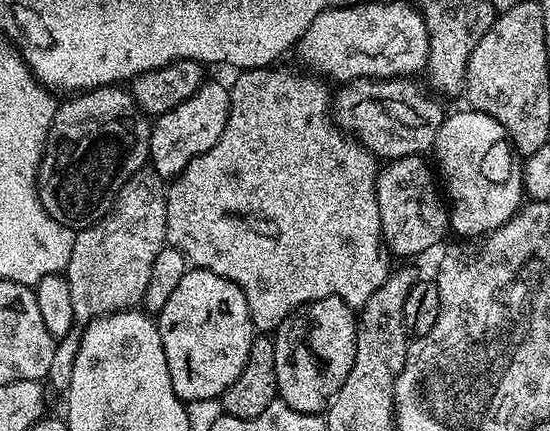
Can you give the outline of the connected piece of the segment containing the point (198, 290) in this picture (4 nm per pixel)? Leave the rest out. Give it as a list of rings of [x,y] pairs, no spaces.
[[[185,269],[178,288],[161,308],[158,325],[162,336],[162,348],[166,352],[166,364],[170,368],[170,380],[174,392],[184,403],[207,398],[220,398],[224,391],[238,380],[246,360],[250,356],[254,327],[252,313],[248,311],[246,296],[230,280],[209,270]]]

